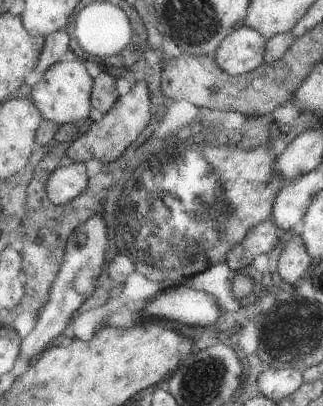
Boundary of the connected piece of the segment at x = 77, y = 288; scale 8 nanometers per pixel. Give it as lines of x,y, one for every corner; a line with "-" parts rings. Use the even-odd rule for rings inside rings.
89,213
66,237
67,241
56,277
52,280
50,296
36,324
19,344
19,357
32,362
66,328
67,322
78,312
80,306
92,294
96,281
105,272
106,223
102,213

